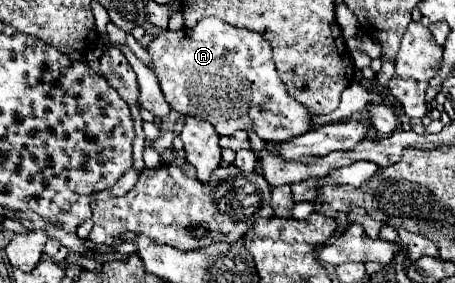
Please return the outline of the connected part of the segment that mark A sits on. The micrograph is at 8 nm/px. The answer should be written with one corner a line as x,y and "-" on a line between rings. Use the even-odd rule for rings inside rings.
202,18
194,28
186,30
166,30
156,40
150,42
148,54
152,58
154,72
162,86
166,102
184,116
194,116
210,122
218,134
234,134
236,130
254,130
266,142
286,142
300,134
316,128
312,124
314,114
310,114
300,102
296,102
288,92
284,82
274,70
270,44
256,32
234,28
220,18

